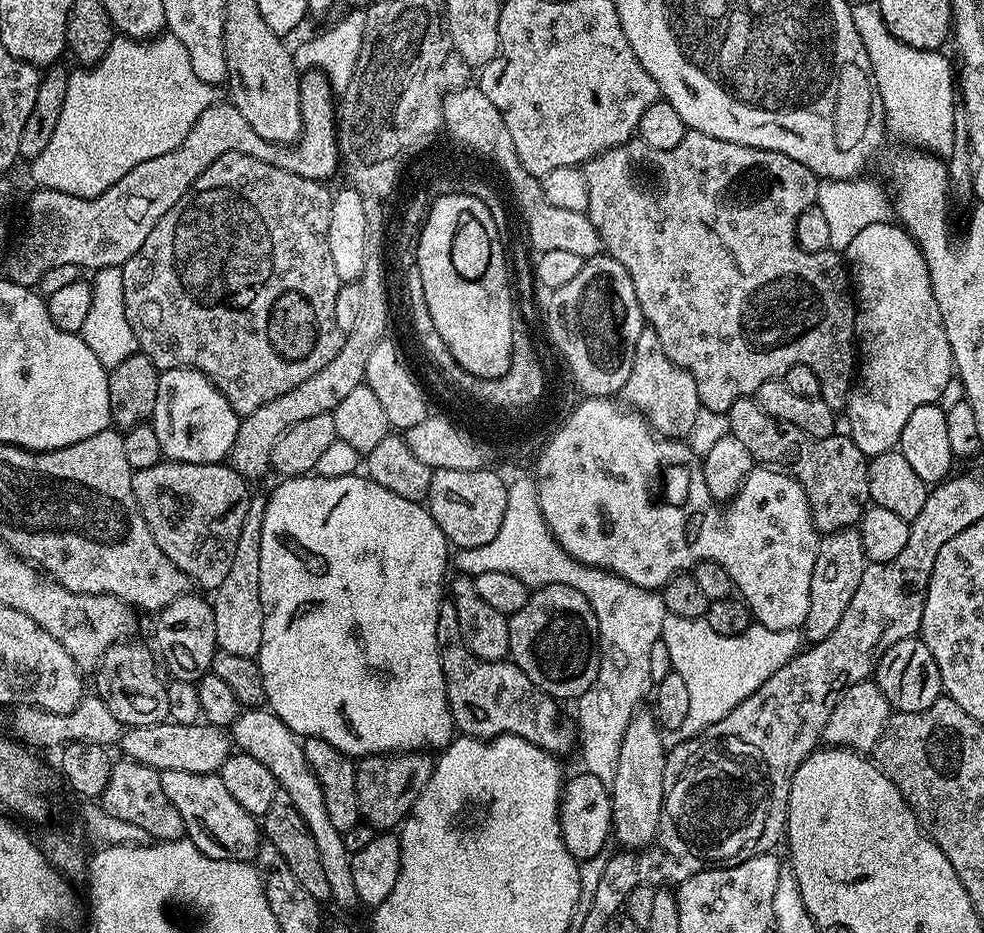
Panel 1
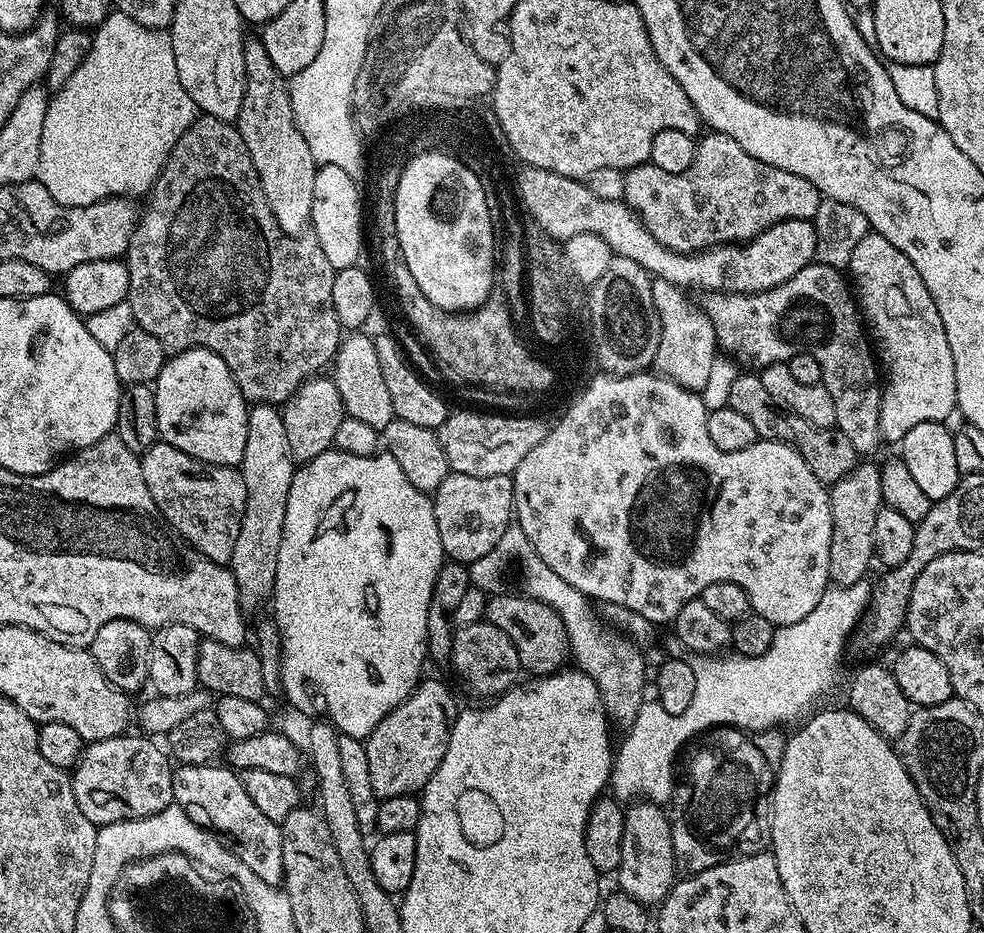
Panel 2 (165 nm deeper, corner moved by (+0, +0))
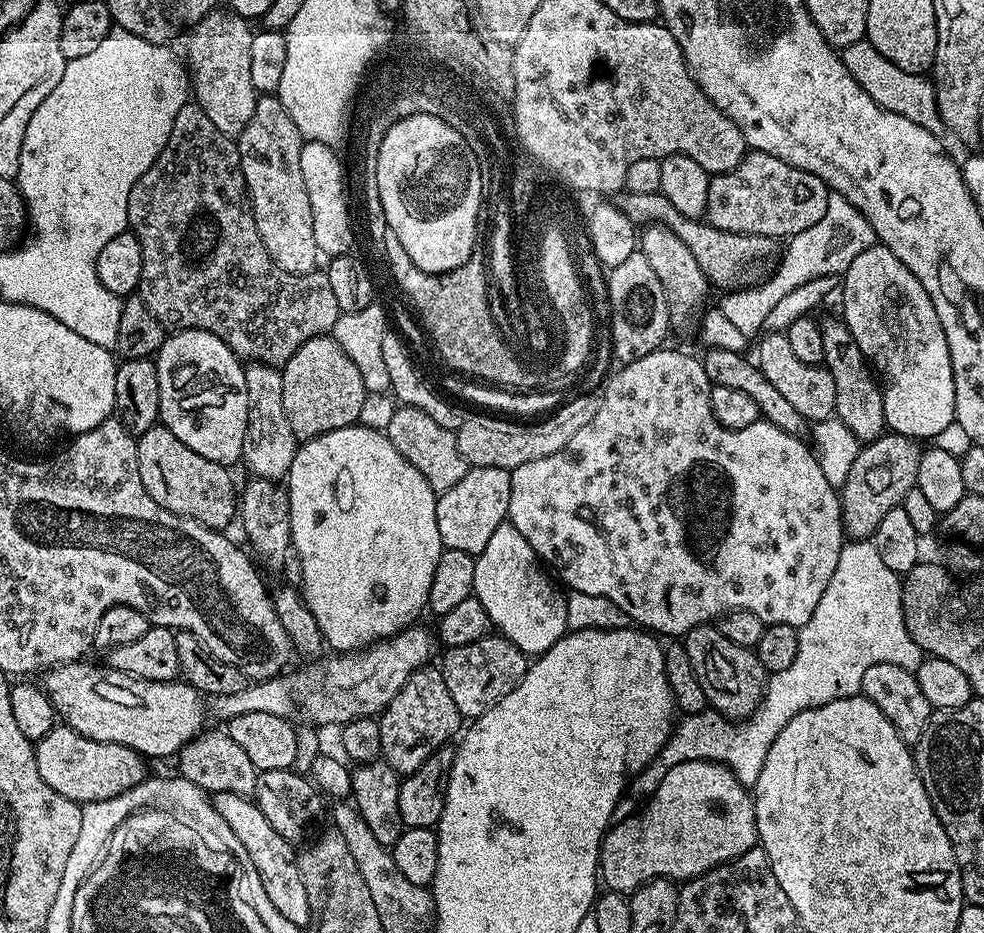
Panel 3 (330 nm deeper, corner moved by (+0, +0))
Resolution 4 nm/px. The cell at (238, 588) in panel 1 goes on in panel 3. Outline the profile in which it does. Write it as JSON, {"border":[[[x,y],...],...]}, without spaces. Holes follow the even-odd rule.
{"border":[[[249,363],[245,367],[246,394],[248,395],[248,417],[246,418],[246,438],[242,442],[242,464],[252,471],[253,477],[261,480],[283,481],[294,462],[298,441],[290,422],[286,418],[286,409],[282,406],[282,371],[271,364]]]}

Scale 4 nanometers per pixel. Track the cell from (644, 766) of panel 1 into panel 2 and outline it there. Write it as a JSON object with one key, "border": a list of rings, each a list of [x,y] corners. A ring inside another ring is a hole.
{"border":[[[636,802],[624,813],[622,858],[615,879],[620,879],[619,891],[630,894],[645,906],[658,906],[668,897],[678,879],[674,825],[669,813],[659,804]]]}

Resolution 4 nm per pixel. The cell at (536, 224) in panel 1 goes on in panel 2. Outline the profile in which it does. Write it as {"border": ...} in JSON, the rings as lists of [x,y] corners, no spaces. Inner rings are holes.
{"border":[[[521,167],[521,172],[516,176],[516,188],[520,191],[520,200],[524,203],[526,211],[532,215],[532,220],[539,231],[544,232],[550,238],[561,242],[569,240],[574,234],[598,234],[610,245],[617,256],[630,258],[630,262],[638,262],[649,276],[657,280],[674,282],[685,290],[692,288],[704,288],[705,293],[710,292],[768,292],[774,286],[782,286],[798,270],[802,270],[807,264],[816,260],[816,226],[812,220],[783,220],[774,226],[770,226],[762,234],[754,239],[738,244],[720,244],[716,248],[706,248],[702,252],[675,252],[650,234],[646,226],[640,221],[639,216],[624,203],[623,200],[603,200],[598,198],[583,179],[575,176],[563,176],[554,174],[550,170],[541,168]]]}

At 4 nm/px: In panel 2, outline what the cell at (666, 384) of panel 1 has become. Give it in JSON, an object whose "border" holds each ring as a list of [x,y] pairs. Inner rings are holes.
{"border":[[[653,279],[654,310],[658,310],[660,323],[660,341],[656,351],[654,368],[659,375],[678,382],[678,386],[700,392],[710,379],[710,370],[714,367],[718,355],[718,345],[714,326],[704,313],[703,307],[691,300],[689,293],[674,282]]]}

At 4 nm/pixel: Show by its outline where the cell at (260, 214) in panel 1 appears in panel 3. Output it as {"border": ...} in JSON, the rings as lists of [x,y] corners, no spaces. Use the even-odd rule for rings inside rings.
{"border":[[[194,102],[184,104],[182,110],[178,110],[178,118],[174,118],[174,130],[170,134],[162,154],[158,154],[158,158],[152,163],[150,170],[146,170],[146,174],[142,174],[142,178],[138,178],[134,190],[130,190],[128,228],[138,238],[142,250],[142,272],[138,295],[146,302],[150,314],[154,314],[154,318],[158,318],[158,322],[164,325],[165,329],[206,330],[210,334],[222,338],[222,342],[226,342],[229,350],[239,356],[241,361],[283,366],[286,362],[290,362],[290,358],[296,353],[298,346],[302,346],[315,336],[329,335],[334,322],[338,322],[341,310],[338,301],[334,298],[334,290],[330,290],[330,278],[327,271],[313,270],[301,276],[290,274],[279,268],[270,258],[266,246],[262,246],[262,238],[258,234],[258,226],[252,217],[248,194],[244,186],[237,141],[233,137],[222,134],[222,130],[218,130],[218,126],[214,126],[214,122],[210,122],[210,118],[206,118],[206,114]]]}

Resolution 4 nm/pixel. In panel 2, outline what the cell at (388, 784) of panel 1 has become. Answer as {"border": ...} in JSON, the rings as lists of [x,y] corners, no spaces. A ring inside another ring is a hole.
{"border":[[[421,679],[416,689],[404,701],[374,726],[372,733],[364,740],[366,758],[370,761],[370,782],[374,785],[374,794],[381,800],[398,798],[419,793],[427,786],[428,780],[438,770],[442,758],[446,754],[446,746],[450,742],[452,723],[458,715],[456,700],[452,692],[440,680]]]}

